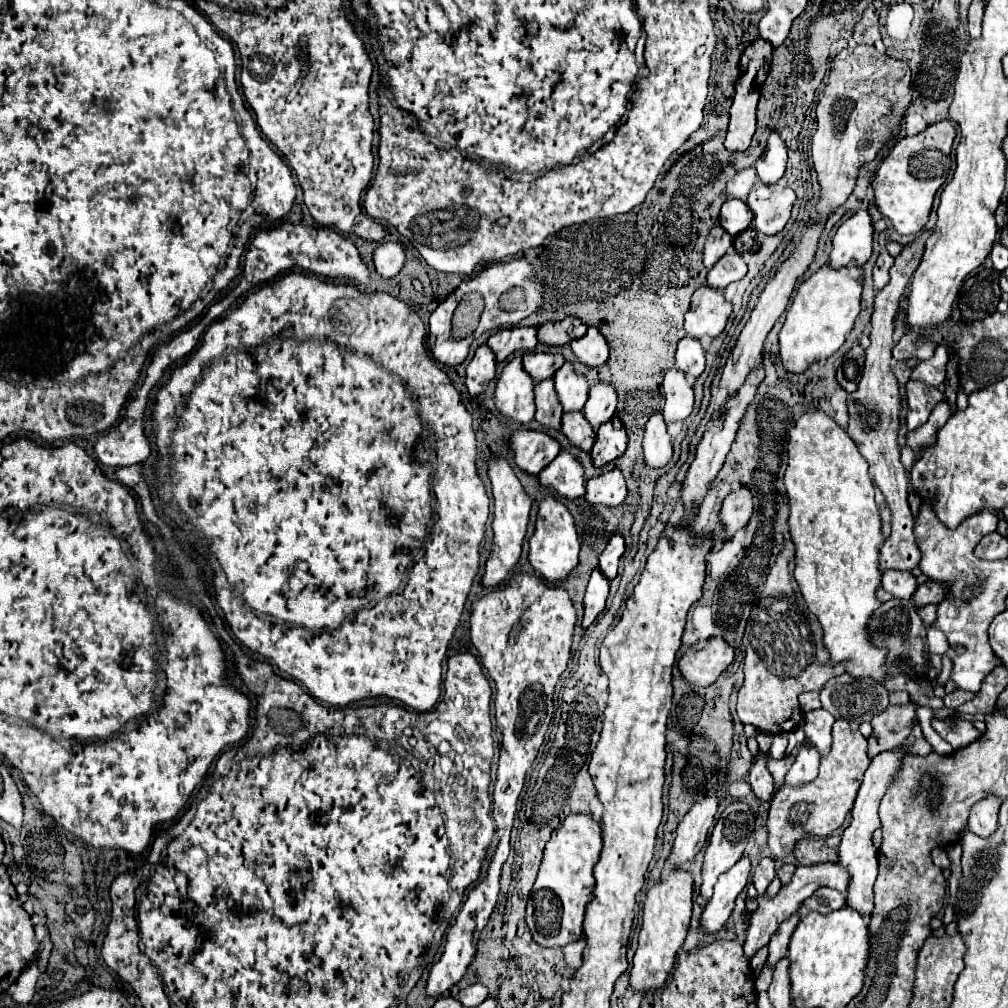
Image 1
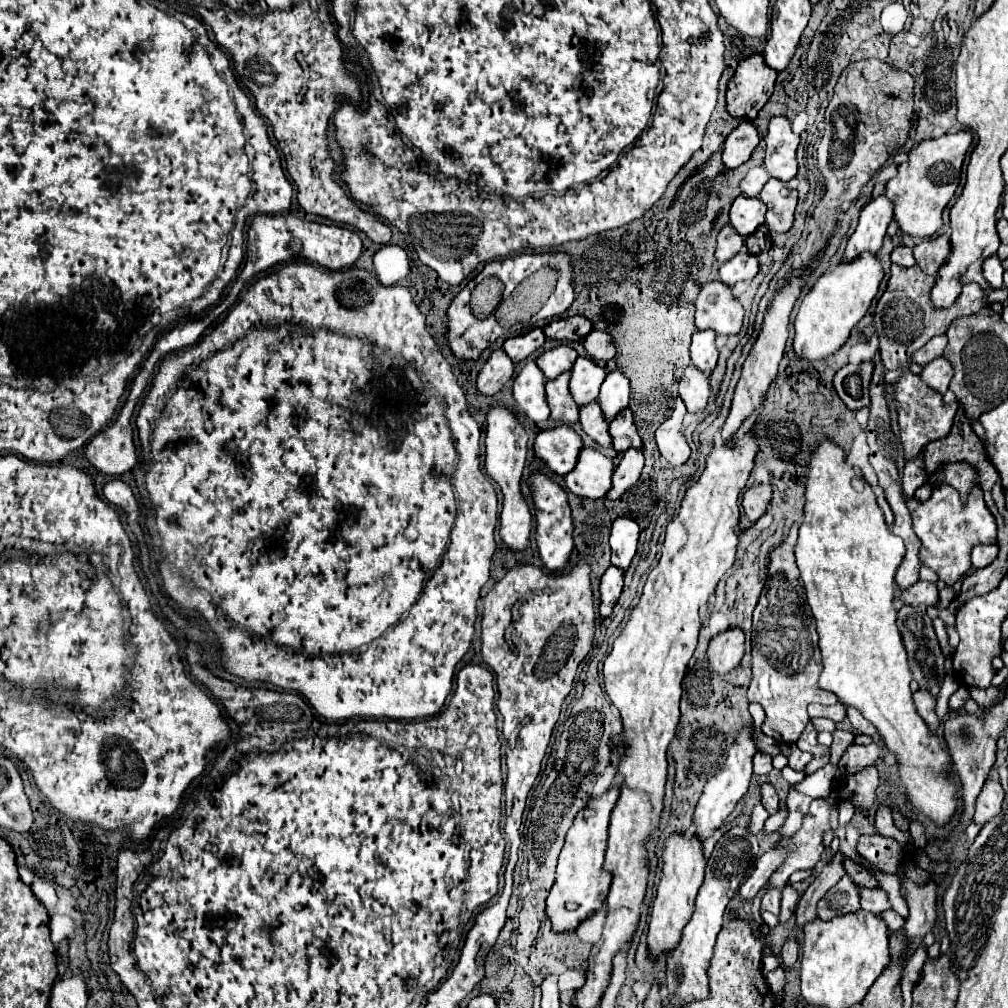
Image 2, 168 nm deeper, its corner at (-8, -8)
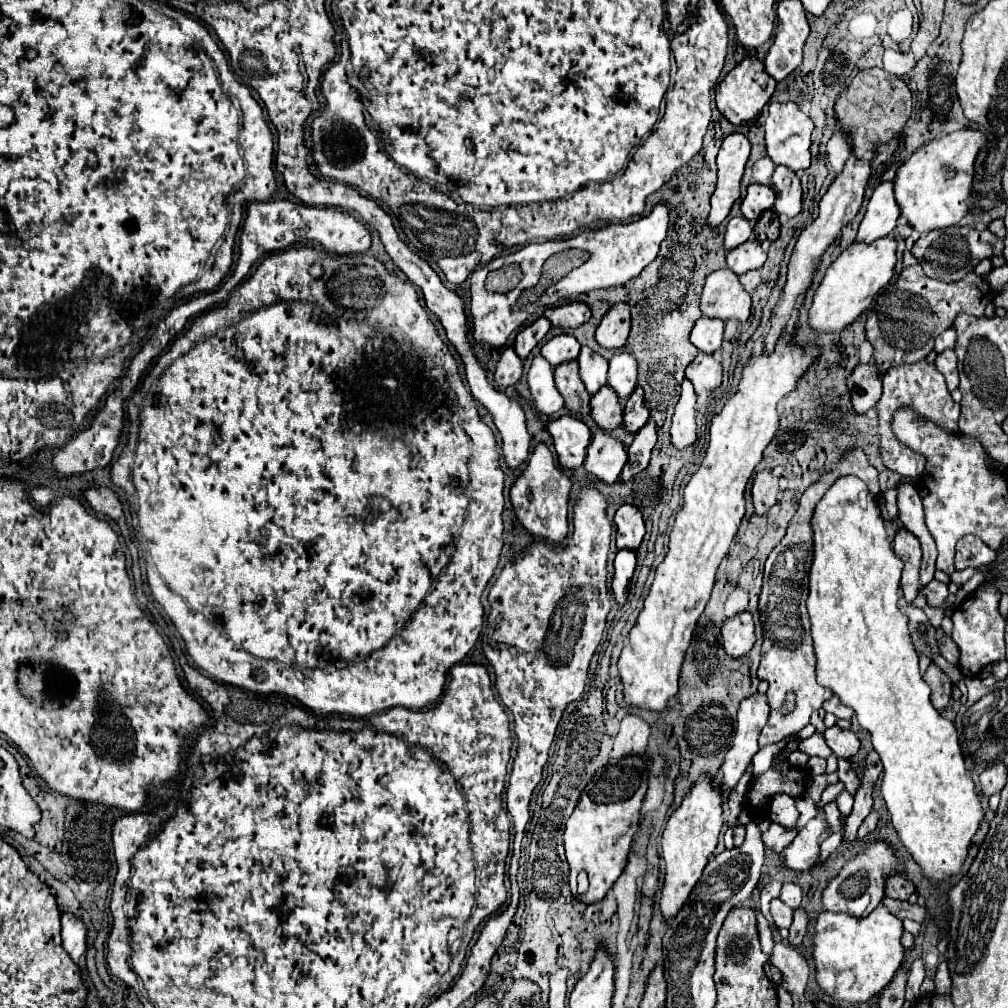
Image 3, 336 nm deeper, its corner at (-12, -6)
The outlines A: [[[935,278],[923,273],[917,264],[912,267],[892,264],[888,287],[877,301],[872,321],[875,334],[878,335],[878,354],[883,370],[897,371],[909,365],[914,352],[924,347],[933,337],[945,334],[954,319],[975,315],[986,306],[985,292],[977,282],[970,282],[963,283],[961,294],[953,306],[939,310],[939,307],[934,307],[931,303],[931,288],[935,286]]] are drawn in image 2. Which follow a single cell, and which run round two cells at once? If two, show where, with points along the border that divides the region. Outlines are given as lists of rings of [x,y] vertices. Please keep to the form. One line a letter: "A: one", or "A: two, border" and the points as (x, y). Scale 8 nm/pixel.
A: one

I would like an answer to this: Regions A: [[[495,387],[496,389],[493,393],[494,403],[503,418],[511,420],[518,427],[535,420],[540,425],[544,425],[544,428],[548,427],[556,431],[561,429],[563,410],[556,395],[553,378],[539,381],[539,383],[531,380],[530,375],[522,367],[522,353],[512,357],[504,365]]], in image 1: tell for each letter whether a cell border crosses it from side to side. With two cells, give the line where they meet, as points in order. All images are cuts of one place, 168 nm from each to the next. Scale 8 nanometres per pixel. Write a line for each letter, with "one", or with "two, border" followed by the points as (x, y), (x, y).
A: two, border (535, 383), (533, 387), (534, 419)

